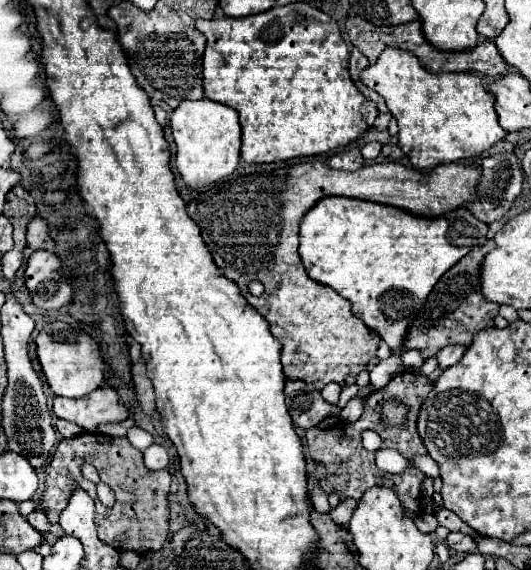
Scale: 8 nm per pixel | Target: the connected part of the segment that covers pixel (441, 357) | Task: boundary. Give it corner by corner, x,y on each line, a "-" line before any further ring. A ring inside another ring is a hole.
450,345
450,347
442,349
442,351
438,351
438,353
436,353
438,367
440,367
440,369
448,369
448,367
456,365
456,363
462,359
464,351
466,351
466,347
462,347
462,345

